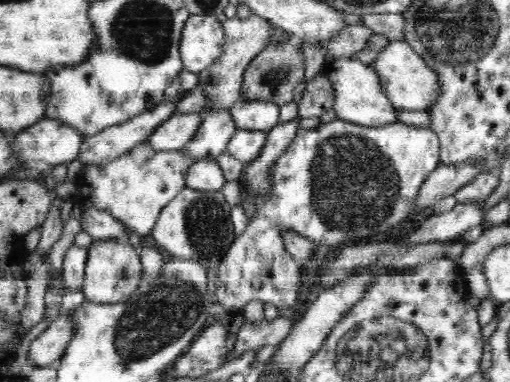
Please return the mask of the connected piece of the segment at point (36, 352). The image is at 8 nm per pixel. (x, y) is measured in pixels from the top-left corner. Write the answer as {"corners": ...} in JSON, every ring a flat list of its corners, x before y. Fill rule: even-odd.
{"corners":[[70,314,59,315,49,327,30,344,27,359,32,366,52,366,63,356,75,336,75,327]]}

